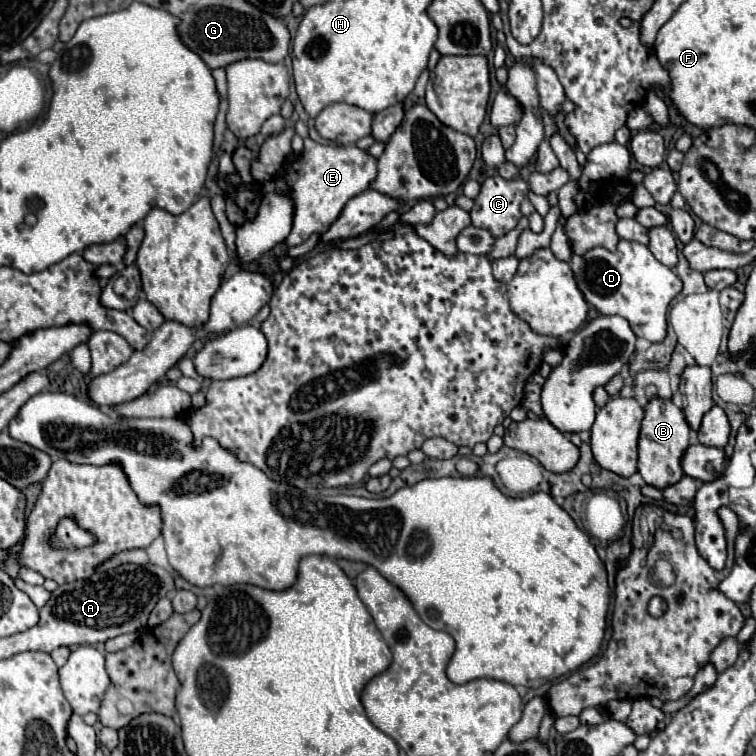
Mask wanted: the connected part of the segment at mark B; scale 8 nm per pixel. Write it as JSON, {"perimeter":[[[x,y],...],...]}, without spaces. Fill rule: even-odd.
{"perimeter":[[[655,396],[647,402],[639,436],[639,464],[637,464],[637,470],[647,484],[655,488],[665,488],[673,482],[679,482],[679,478],[683,476],[679,460],[685,448],[689,446],[689,432],[691,428],[685,420],[683,410],[677,408],[671,398]]]}

